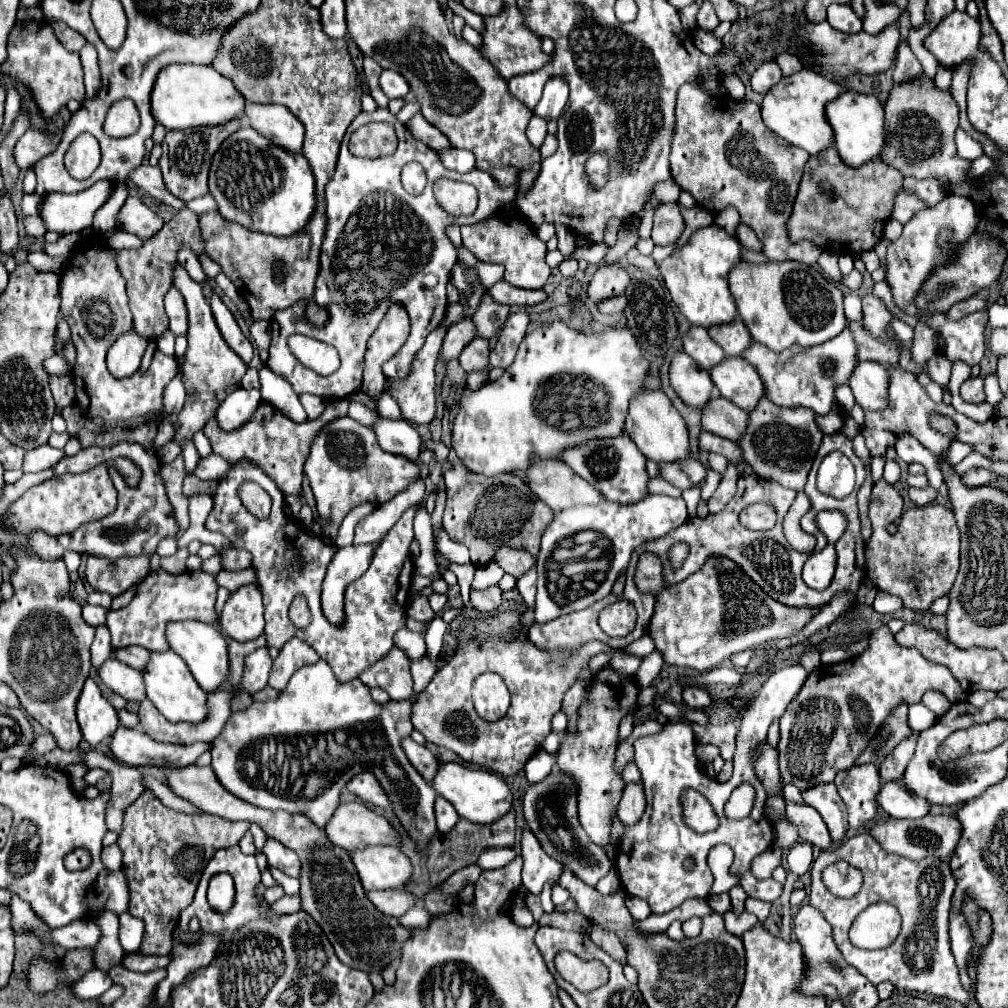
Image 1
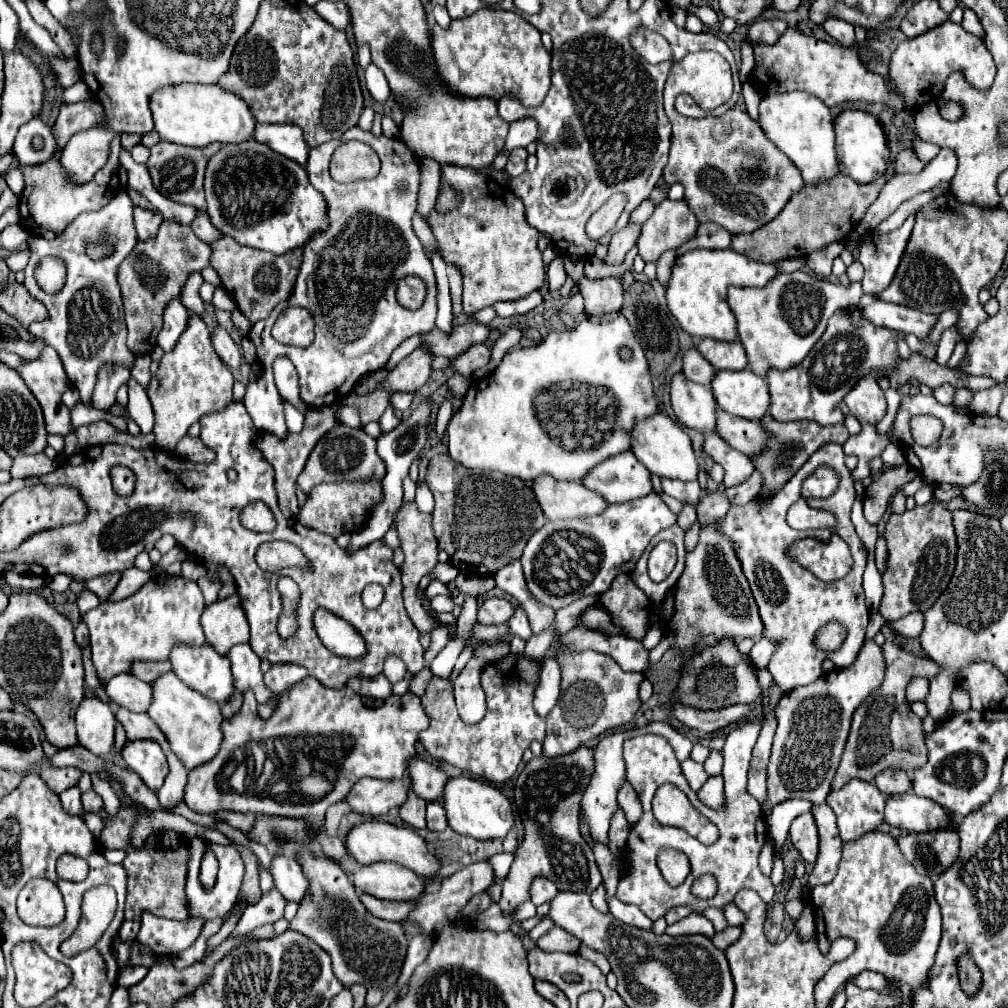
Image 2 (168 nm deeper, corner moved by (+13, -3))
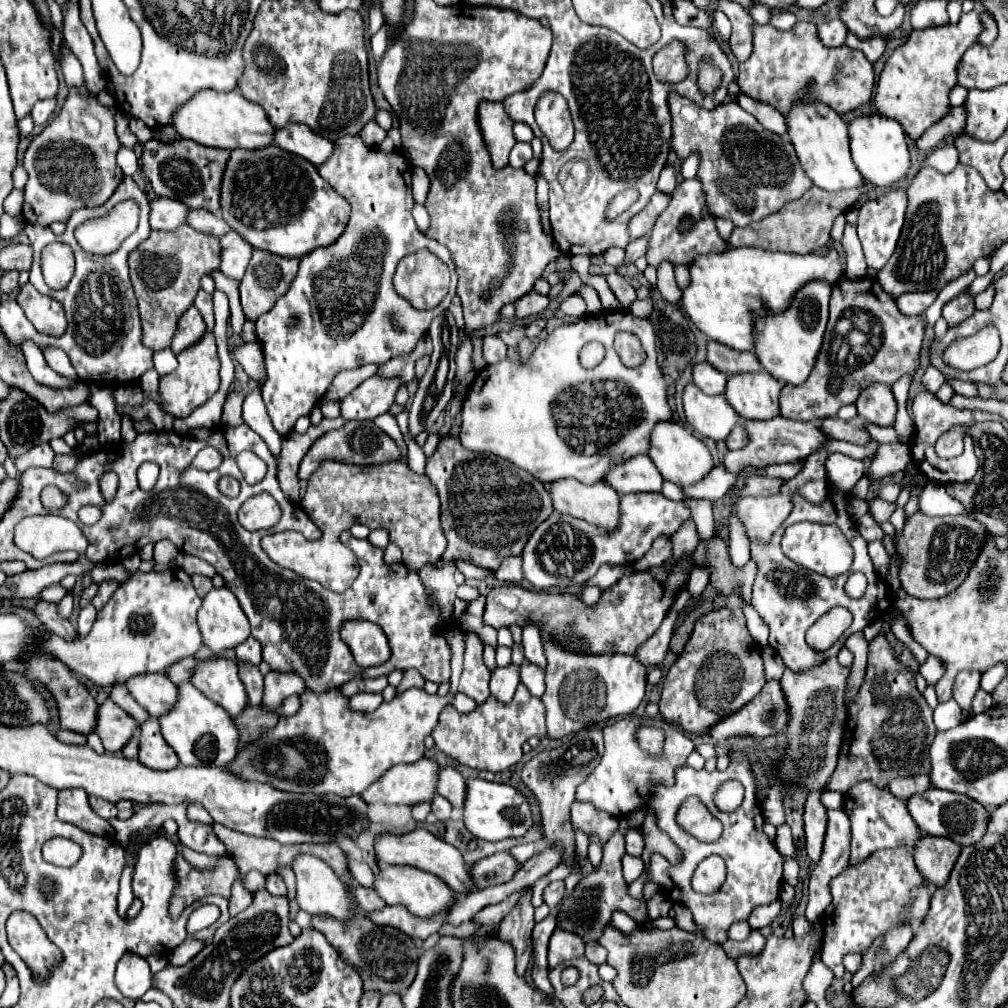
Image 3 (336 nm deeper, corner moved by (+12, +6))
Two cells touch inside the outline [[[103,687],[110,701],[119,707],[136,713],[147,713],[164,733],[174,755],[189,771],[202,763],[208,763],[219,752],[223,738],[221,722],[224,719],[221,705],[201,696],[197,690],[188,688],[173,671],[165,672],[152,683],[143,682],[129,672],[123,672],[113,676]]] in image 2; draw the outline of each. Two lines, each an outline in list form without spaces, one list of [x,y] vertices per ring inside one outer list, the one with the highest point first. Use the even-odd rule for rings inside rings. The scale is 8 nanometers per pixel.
[[[173,671],[165,672],[159,679],[153,680],[150,689],[152,689],[152,699],[147,714],[164,733],[169,747],[172,747],[174,755],[185,768],[191,771],[215,758],[223,738],[221,722],[224,717],[221,705],[201,696],[197,690],[188,688]]]
[[[123,672],[113,676],[103,687],[110,701],[119,707],[136,713],[147,713],[152,699],[150,683]]]

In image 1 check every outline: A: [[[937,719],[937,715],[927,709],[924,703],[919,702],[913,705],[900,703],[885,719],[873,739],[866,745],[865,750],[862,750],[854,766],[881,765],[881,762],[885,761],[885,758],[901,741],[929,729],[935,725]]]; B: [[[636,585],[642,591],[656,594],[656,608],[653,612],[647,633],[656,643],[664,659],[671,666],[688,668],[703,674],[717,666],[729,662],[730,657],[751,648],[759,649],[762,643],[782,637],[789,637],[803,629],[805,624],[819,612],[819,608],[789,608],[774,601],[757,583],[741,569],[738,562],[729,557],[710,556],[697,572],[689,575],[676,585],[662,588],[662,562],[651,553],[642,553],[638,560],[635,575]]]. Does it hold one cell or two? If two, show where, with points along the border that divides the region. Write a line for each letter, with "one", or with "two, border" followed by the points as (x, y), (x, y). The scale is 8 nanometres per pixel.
A: two, border (910, 705), (907, 710), (907, 722), (914, 733)
B: one

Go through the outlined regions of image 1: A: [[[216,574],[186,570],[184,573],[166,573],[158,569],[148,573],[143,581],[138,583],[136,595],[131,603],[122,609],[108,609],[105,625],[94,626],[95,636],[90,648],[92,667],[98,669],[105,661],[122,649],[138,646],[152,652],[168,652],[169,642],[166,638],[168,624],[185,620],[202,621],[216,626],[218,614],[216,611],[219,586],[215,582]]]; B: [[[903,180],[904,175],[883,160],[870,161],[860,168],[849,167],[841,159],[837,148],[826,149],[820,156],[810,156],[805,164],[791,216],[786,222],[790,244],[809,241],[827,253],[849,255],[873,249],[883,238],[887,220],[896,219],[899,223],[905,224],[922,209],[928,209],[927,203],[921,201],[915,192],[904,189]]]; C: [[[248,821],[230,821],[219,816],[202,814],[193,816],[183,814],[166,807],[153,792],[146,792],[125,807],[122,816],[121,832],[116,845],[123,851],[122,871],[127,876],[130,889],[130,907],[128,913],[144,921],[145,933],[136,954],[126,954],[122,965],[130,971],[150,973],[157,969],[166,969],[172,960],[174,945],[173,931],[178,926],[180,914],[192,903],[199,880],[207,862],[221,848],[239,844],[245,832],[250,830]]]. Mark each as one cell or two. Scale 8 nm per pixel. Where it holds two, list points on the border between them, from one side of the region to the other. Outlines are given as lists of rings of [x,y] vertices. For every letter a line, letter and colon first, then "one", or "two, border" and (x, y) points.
A: two, border (105, 624), (109, 634), (110, 650), (113, 654)
B: two, border (902, 187), (894, 194), (890, 210), (891, 217)
C: two, border (137, 953), (146, 955), (170, 954)

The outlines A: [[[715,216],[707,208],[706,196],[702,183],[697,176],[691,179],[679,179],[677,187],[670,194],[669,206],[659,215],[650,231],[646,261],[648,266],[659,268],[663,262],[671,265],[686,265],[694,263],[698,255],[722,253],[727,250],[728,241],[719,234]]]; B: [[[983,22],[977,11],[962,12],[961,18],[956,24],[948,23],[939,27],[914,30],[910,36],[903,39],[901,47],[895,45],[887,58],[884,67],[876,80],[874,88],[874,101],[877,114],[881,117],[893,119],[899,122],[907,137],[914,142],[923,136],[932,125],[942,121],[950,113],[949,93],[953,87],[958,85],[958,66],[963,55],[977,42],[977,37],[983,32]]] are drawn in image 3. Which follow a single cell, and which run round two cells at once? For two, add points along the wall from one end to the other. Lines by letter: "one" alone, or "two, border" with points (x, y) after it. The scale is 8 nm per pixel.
A: one
B: one

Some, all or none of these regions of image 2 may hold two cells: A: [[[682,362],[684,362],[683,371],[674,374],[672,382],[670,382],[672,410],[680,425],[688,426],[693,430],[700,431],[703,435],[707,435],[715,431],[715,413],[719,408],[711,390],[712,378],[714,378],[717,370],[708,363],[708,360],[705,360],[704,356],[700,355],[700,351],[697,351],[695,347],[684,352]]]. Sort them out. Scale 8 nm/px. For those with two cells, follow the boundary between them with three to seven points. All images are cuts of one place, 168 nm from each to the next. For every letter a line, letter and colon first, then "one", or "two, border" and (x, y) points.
A: two, border (683, 371), (693, 382), (710, 386)

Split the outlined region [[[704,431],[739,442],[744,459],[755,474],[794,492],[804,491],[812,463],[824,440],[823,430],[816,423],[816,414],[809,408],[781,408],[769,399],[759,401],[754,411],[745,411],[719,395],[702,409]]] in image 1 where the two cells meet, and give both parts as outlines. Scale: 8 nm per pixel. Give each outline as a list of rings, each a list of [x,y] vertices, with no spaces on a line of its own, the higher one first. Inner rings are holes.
[[[719,395],[702,409],[704,431],[739,442],[748,432],[749,412]]]
[[[764,398],[754,411],[749,412],[748,432],[739,440],[739,446],[744,459],[759,477],[794,492],[802,492],[822,440],[824,433],[817,426],[816,414],[812,409],[781,408]]]

